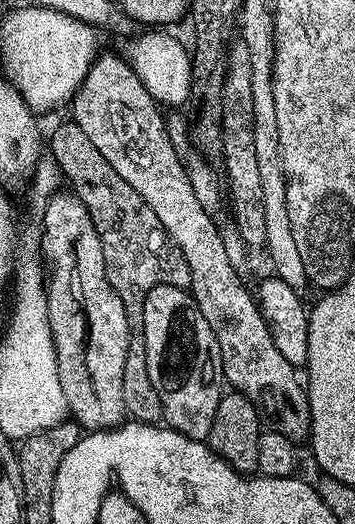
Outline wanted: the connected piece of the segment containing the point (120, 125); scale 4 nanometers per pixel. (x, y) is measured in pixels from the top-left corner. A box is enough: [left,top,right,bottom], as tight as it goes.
[70,52,311,443]

